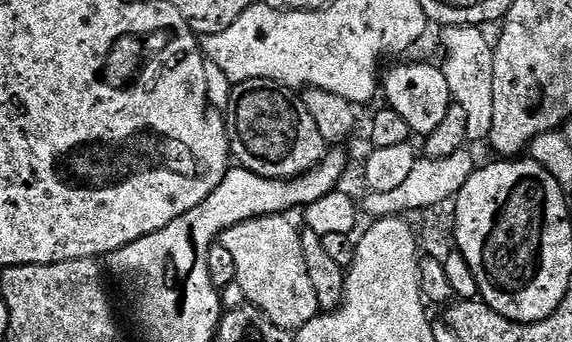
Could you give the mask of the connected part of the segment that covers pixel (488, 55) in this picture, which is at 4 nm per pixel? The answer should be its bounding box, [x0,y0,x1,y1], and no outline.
[441,26,495,143]

